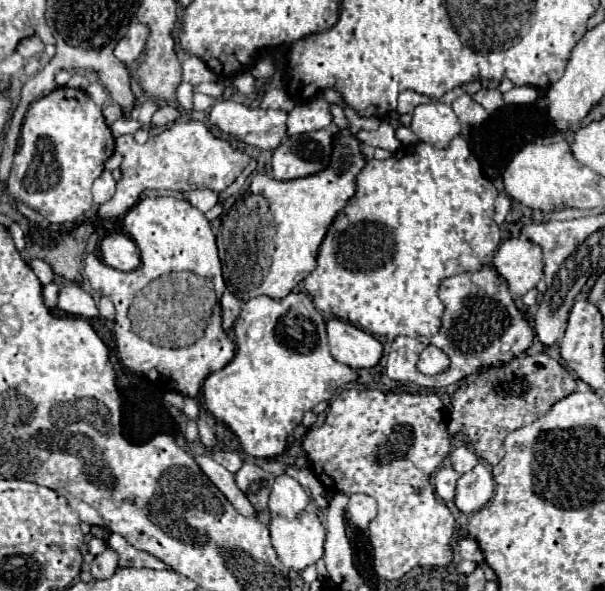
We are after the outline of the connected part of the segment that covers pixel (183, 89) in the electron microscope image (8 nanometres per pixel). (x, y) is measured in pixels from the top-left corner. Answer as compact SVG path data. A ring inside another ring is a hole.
M180 84L178 86L176 98L178 98L178 104L184 110L192 110L192 94L194 94L194 86L192 84Z

